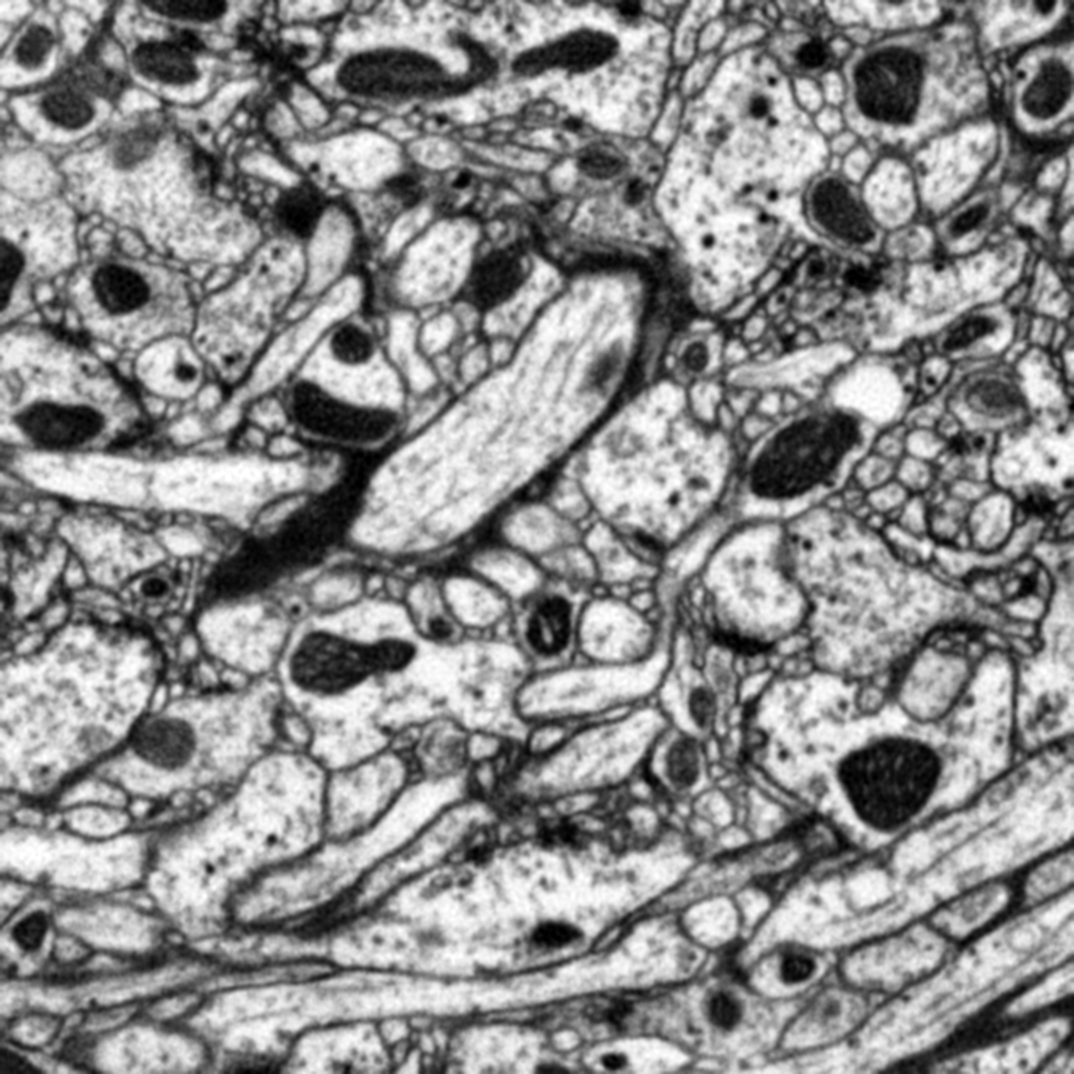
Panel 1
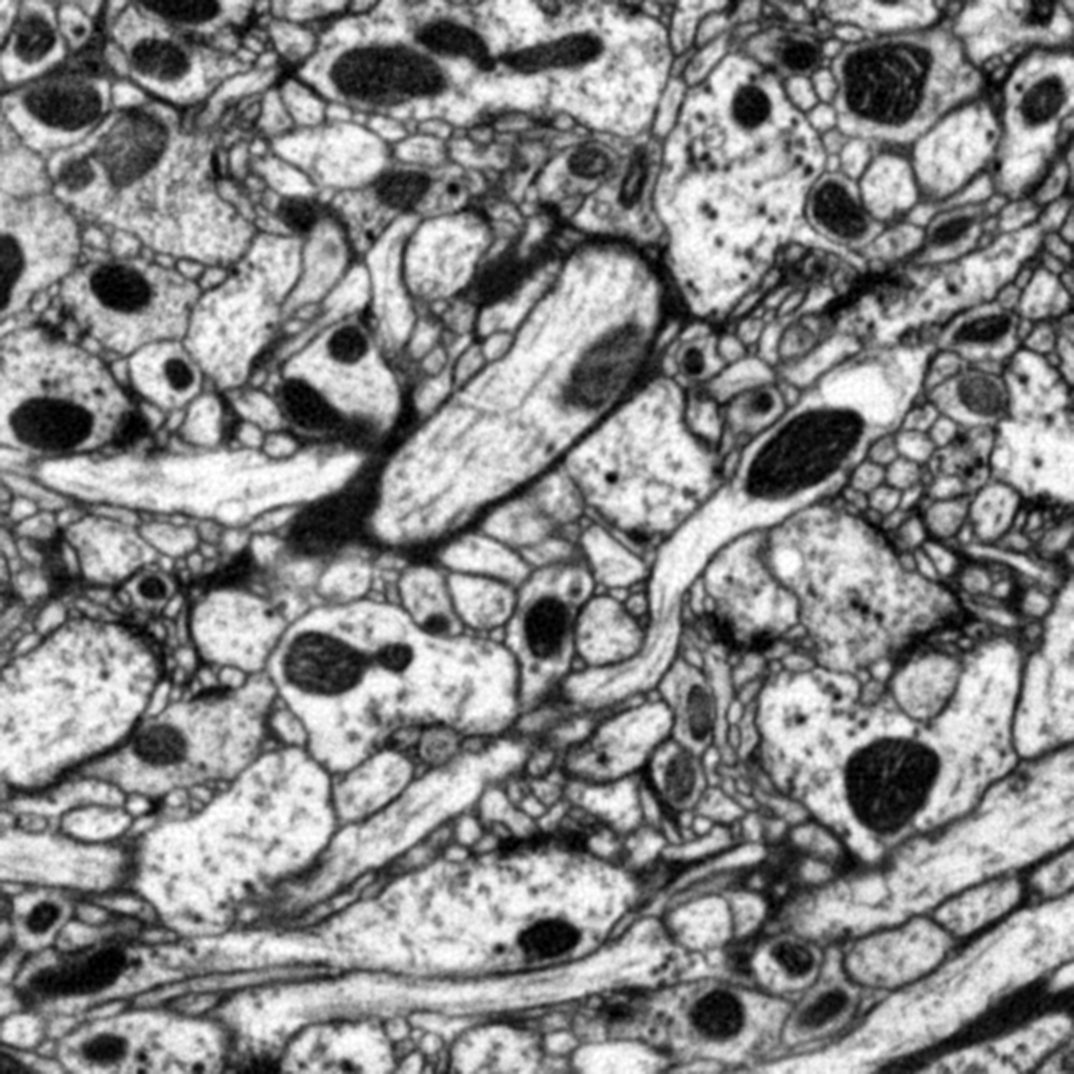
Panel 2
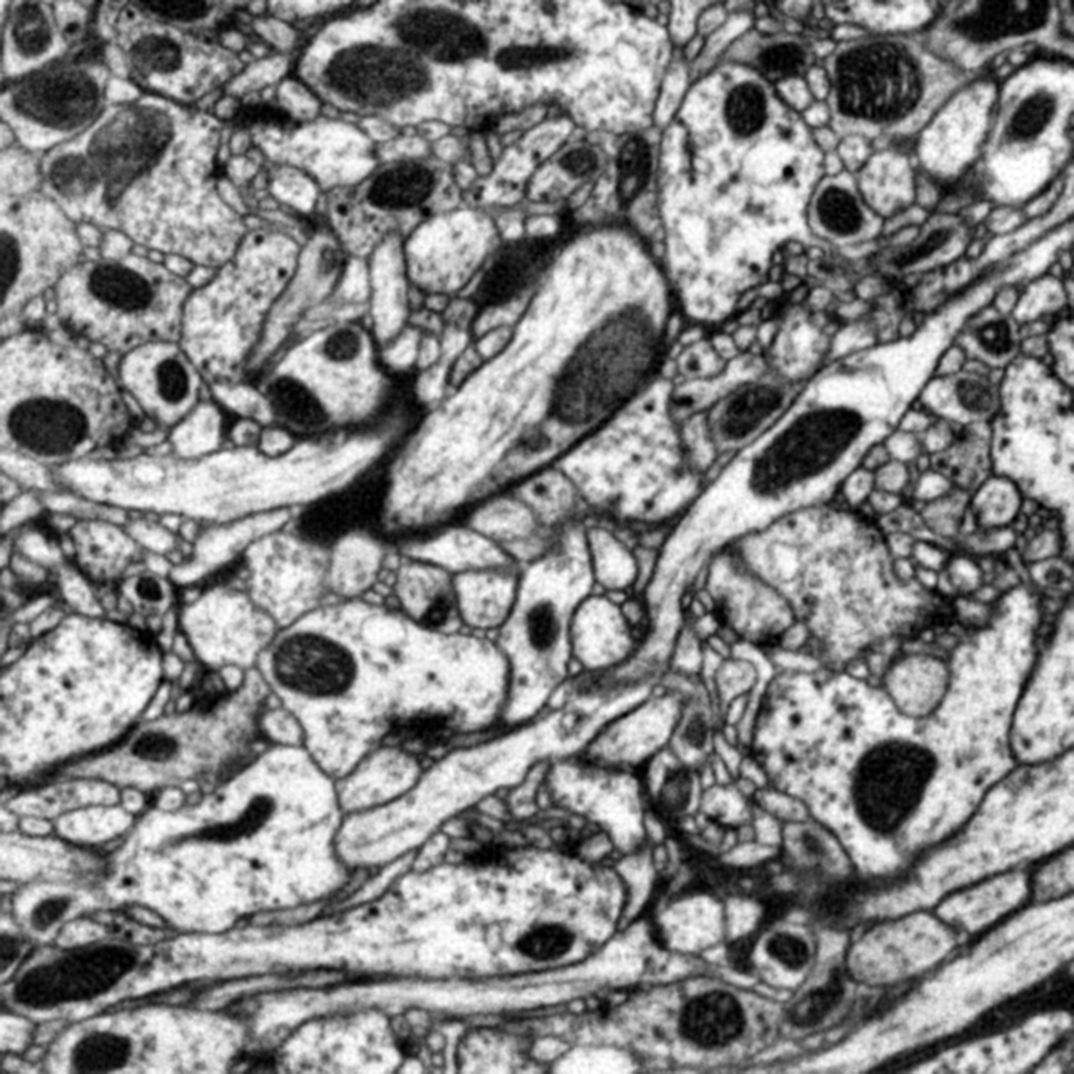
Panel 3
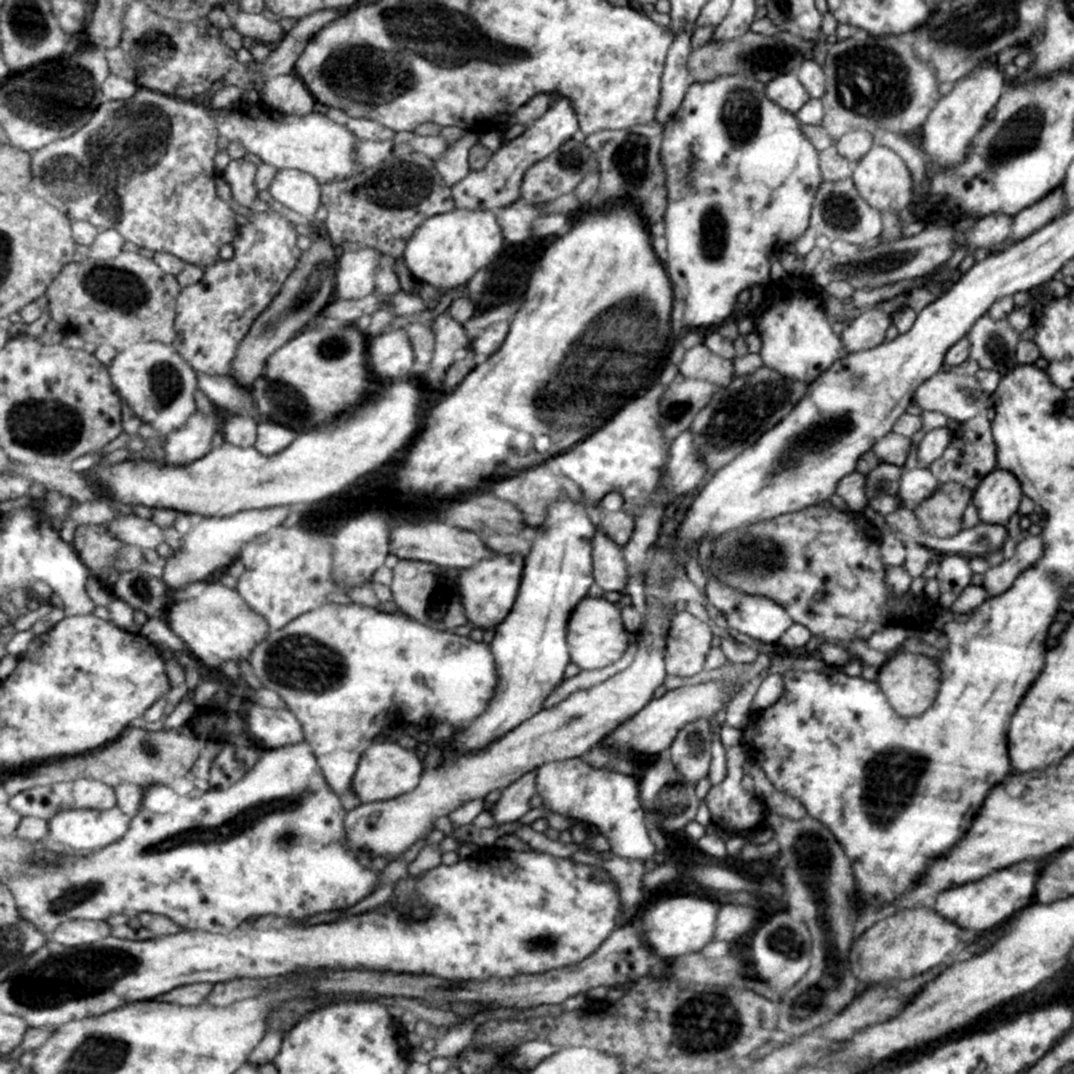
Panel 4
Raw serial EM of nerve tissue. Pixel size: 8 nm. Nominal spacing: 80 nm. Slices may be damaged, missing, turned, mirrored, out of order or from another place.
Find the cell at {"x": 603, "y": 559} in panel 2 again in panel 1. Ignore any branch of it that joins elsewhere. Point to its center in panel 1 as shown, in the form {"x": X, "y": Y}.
{"x": 617, "y": 565}

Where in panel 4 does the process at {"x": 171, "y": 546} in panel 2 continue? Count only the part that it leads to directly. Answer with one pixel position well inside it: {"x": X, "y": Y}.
{"x": 137, "y": 530}

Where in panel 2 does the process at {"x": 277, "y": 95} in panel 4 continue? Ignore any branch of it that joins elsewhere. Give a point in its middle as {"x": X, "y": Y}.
{"x": 309, "y": 109}

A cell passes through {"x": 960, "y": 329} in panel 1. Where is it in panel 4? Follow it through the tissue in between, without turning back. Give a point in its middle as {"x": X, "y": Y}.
{"x": 994, "y": 343}

